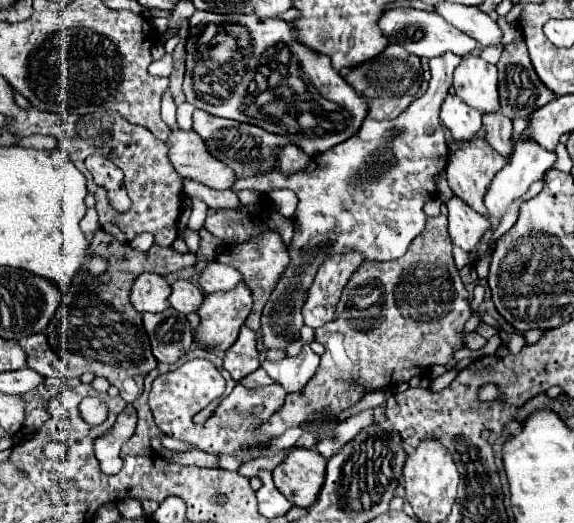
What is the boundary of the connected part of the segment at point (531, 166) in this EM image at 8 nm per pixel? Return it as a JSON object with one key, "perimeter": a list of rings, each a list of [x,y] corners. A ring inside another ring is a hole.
{"perimeter":[[[518,142],[512,160],[500,170],[500,174],[494,176],[494,180],[488,186],[486,196],[484,196],[484,204],[486,204],[486,210],[488,210],[486,220],[490,222],[490,228],[496,228],[502,222],[502,218],[508,212],[508,208],[512,206],[512,202],[516,202],[520,196],[524,196],[528,192],[528,188],[532,186],[532,182],[540,180],[542,174],[554,162],[556,162],[556,152],[548,152],[542,146],[536,146],[534,142]]]}

